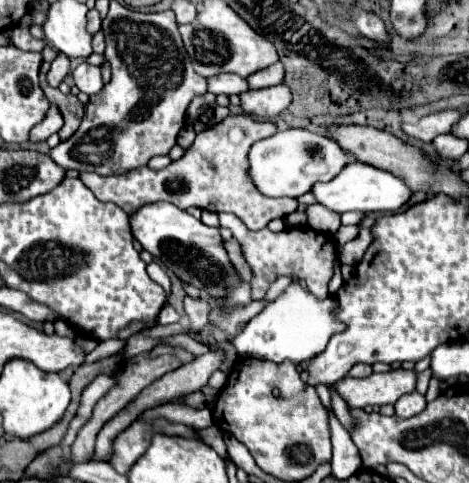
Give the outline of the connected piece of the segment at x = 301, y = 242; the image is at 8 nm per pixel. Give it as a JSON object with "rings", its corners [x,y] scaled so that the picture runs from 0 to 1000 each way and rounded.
{"rings":[[[467,443],[471,472],[488,472],[505,497],[514,497],[514,513],[522,526],[522,538],[539,555],[539,621],[557,621],[574,592],[595,571],[633,576],[638,584],[650,584],[650,596],[676,617],[693,621],[701,613],[697,588],[710,571],[710,526],[714,526],[714,493],[710,484],[676,480],[659,468],[650,472],[616,472],[603,480],[578,480],[574,472],[561,476],[531,476],[501,443]]]}

